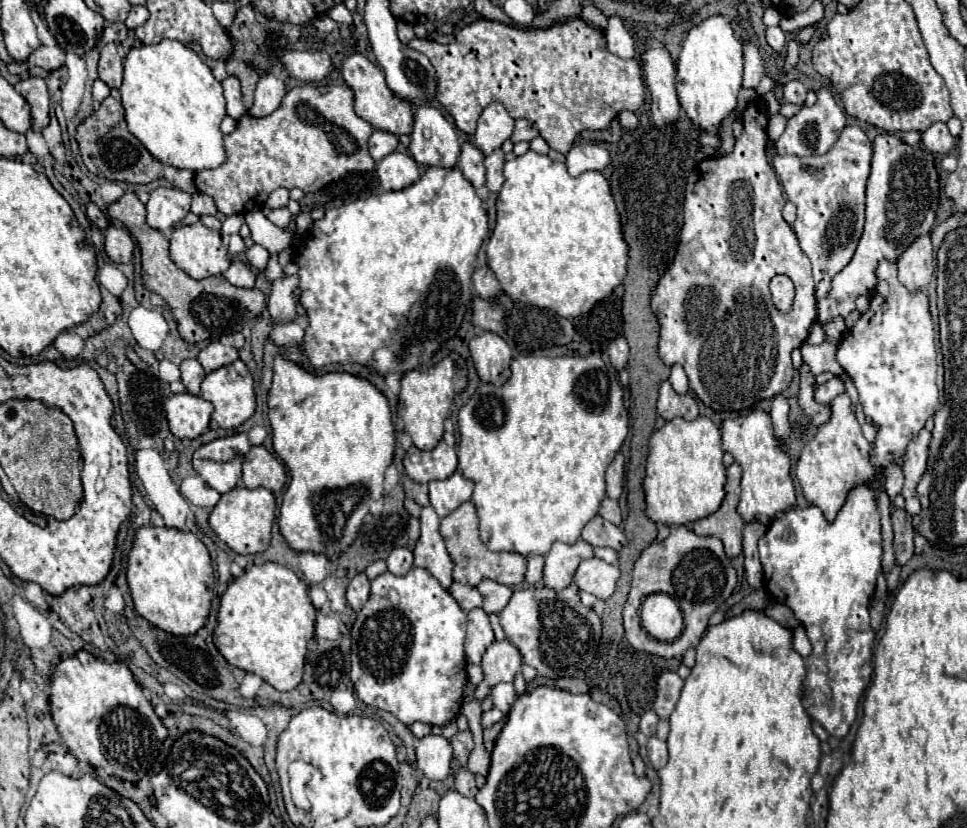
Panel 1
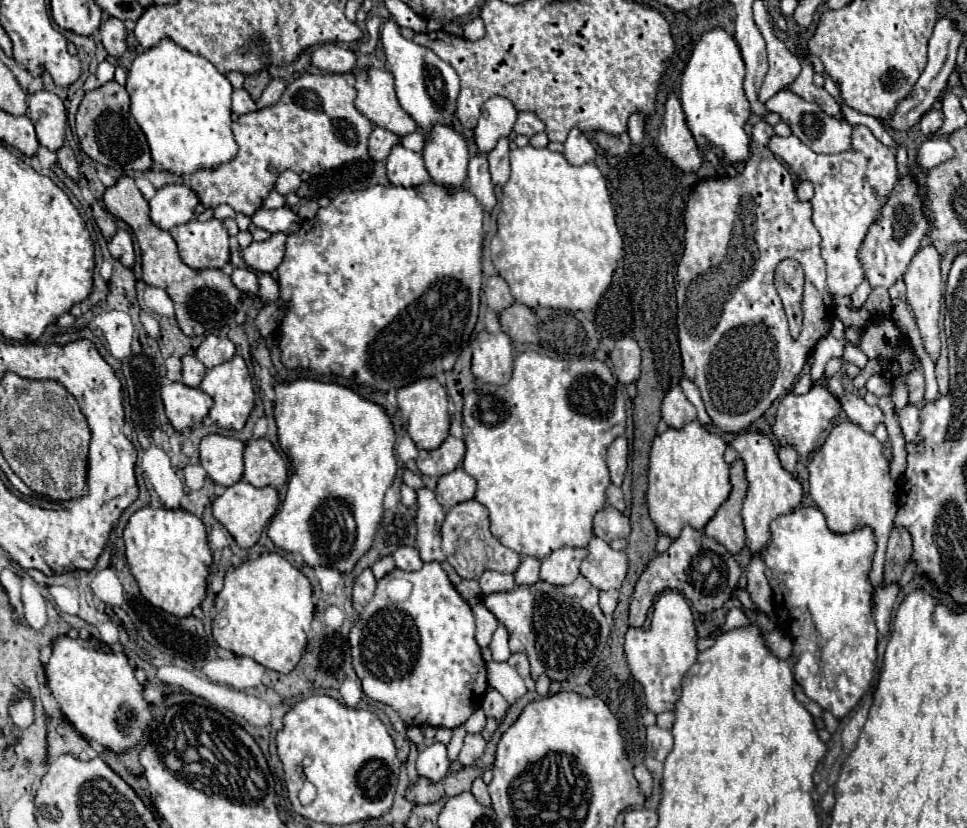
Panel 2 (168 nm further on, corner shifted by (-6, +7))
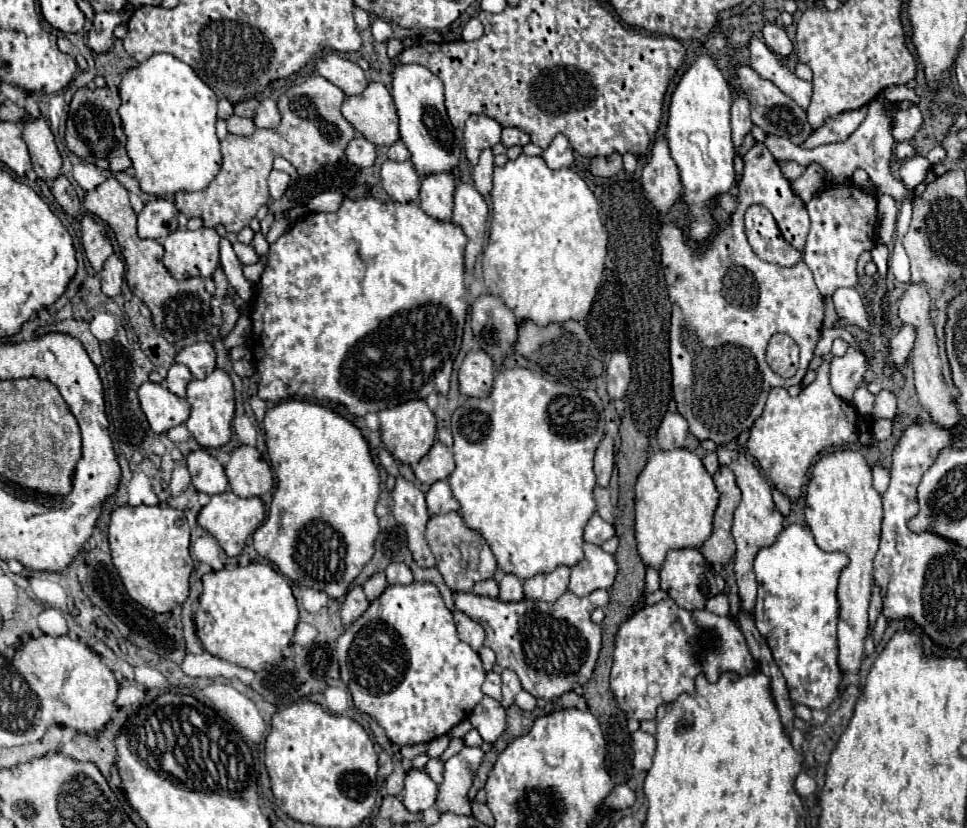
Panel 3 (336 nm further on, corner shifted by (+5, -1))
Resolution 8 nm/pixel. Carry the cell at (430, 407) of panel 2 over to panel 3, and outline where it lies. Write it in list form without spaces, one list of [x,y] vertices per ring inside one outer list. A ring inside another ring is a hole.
[[[408,400],[400,406],[380,410],[378,416],[380,416],[382,442],[396,460],[406,462],[406,464],[416,464],[428,454],[428,450],[432,448],[436,440],[436,418],[430,412],[426,400]]]

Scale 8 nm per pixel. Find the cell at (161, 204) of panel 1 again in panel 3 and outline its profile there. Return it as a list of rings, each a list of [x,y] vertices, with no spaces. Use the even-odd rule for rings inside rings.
[[[154,198],[138,214],[138,236],[162,240],[178,228],[178,208],[172,200]]]

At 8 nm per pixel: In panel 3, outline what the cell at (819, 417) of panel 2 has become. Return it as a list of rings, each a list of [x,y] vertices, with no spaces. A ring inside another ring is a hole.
[[[822,362],[822,366],[818,368],[816,380],[810,386],[802,388],[802,392],[796,398],[792,398],[784,388],[774,388],[770,392],[762,416],[754,422],[754,426],[750,430],[748,450],[760,462],[760,468],[762,468],[766,480],[772,486],[776,486],[778,490],[786,492],[786,496],[790,496],[790,500],[796,500],[800,496],[800,488],[806,484],[806,474],[808,474],[808,468],[810,468],[812,460],[824,448],[828,448],[828,446],[846,446],[846,444],[852,444],[852,442],[858,440],[856,422],[858,422],[856,410],[848,402],[834,396],[832,388],[830,388],[830,382],[828,382],[828,362]]]

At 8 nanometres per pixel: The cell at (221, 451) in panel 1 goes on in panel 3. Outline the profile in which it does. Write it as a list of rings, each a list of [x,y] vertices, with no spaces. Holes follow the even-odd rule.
[[[204,448],[188,454],[188,470],[192,476],[192,484],[198,492],[206,492],[212,496],[224,492],[228,486],[224,466]]]

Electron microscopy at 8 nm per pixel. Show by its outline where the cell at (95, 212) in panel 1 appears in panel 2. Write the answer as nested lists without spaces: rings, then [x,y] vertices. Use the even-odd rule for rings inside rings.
[[[93,202],[93,218],[95,218],[101,234],[105,236],[105,240],[111,240],[117,232],[117,224],[113,220],[113,214],[107,212],[101,202]]]

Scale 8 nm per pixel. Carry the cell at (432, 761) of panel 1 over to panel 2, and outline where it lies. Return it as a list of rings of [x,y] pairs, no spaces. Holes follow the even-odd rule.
[[[431,742],[425,746],[423,752],[419,752],[417,758],[417,774],[431,780],[433,784],[441,782],[447,772],[449,772],[449,758],[447,758],[447,748],[441,742]]]

